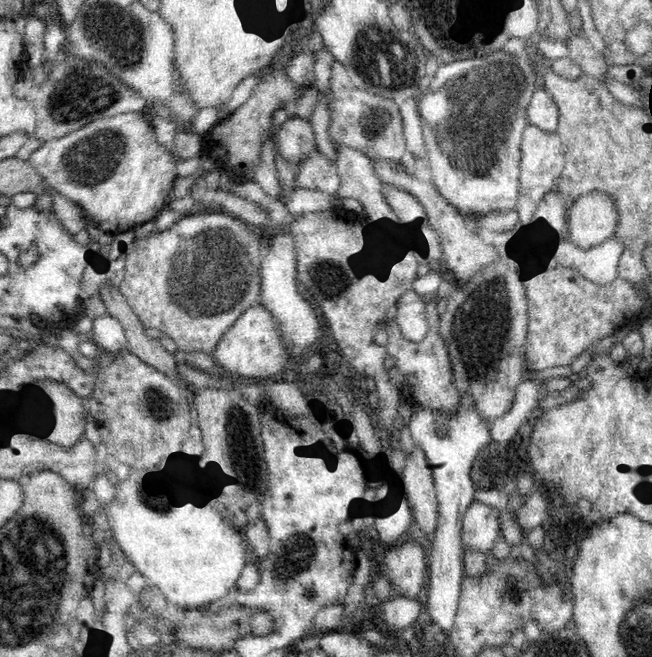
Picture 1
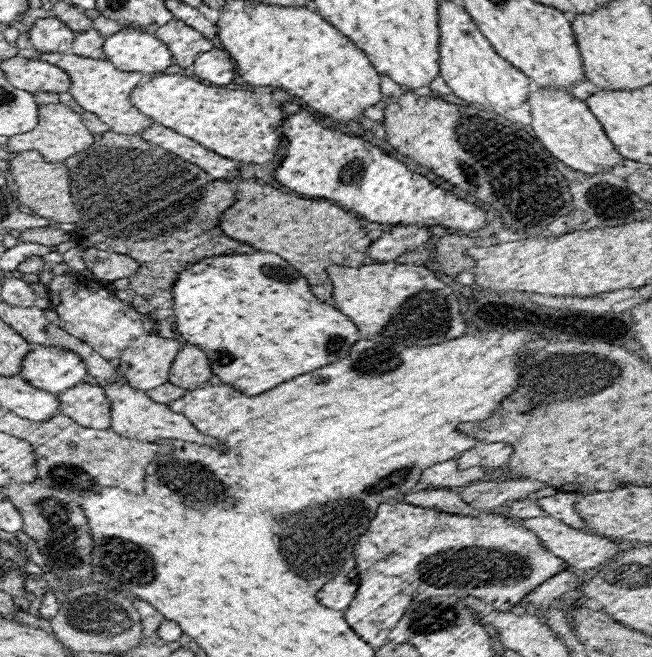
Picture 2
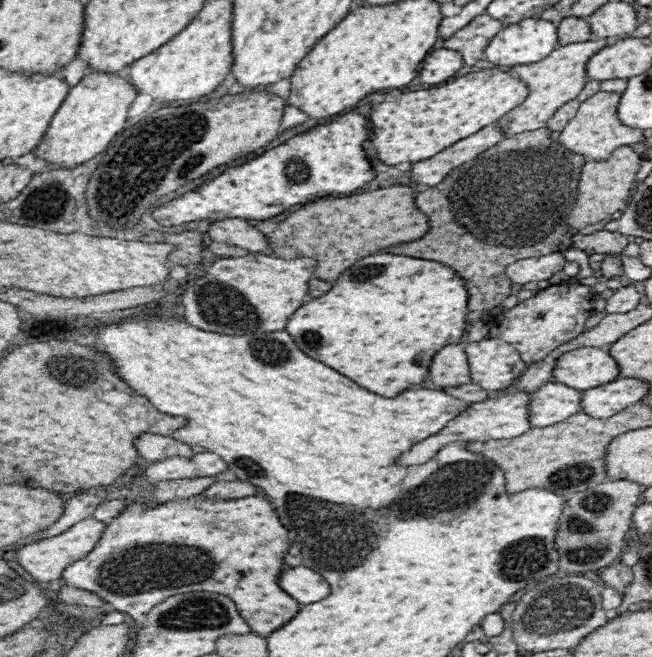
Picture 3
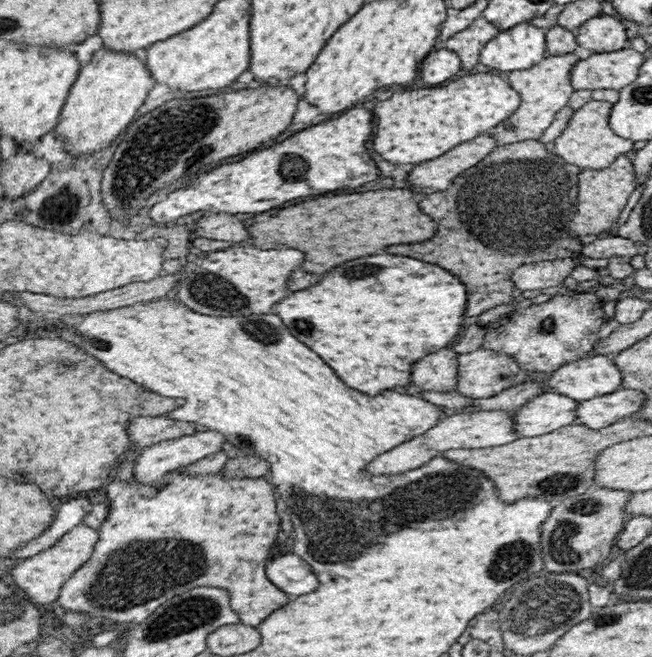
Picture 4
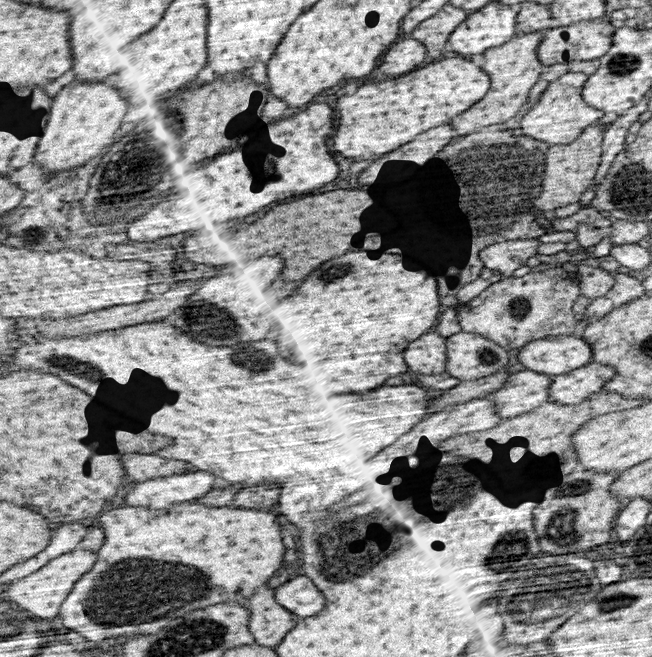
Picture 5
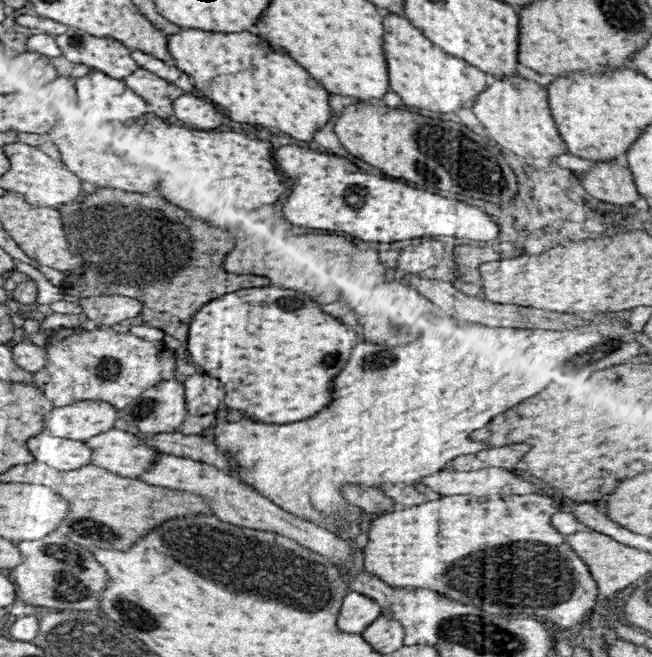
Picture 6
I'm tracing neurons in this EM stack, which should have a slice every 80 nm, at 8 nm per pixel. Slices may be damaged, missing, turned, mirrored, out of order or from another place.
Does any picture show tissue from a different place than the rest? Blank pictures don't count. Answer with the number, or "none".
1

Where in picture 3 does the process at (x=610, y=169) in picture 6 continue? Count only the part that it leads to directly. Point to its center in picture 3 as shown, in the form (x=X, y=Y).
(x=4, y=184)

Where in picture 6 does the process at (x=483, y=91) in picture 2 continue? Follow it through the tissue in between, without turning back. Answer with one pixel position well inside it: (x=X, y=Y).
(x=428, y=82)

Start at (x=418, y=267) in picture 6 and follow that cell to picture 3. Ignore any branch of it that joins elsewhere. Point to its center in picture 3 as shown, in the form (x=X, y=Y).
(x=239, y=232)

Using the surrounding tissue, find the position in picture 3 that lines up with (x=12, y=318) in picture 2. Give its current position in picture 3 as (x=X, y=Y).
(x=630, y=323)

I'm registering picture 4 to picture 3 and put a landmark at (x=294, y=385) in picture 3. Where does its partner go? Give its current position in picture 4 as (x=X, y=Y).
(x=291, y=370)

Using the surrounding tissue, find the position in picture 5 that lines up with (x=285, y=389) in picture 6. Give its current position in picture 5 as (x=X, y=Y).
(x=336, y=362)

